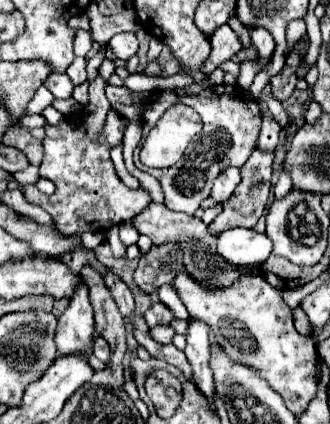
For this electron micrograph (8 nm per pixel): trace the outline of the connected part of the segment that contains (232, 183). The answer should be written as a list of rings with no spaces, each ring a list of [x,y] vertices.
[[[226,168],[226,170],[220,172],[220,176],[214,180],[212,198],[214,198],[216,202],[228,200],[228,196],[232,196],[232,192],[236,190],[236,184],[240,184],[240,168]]]

